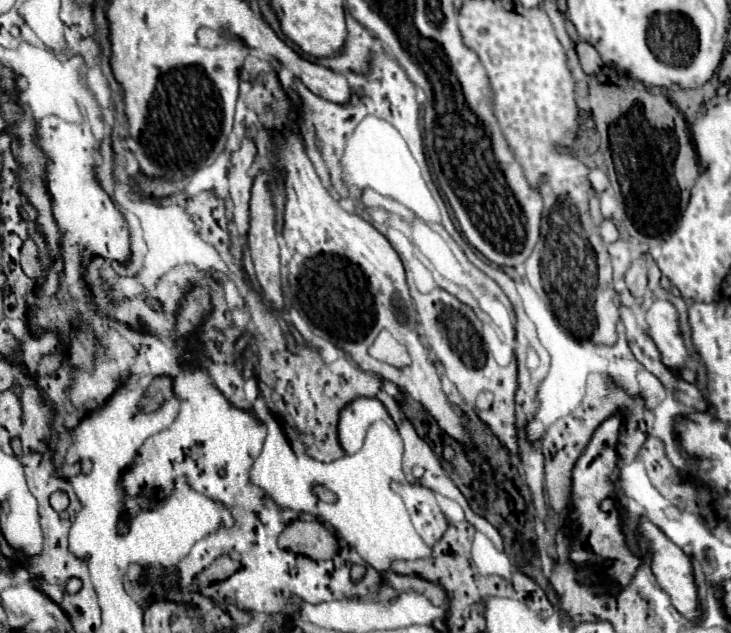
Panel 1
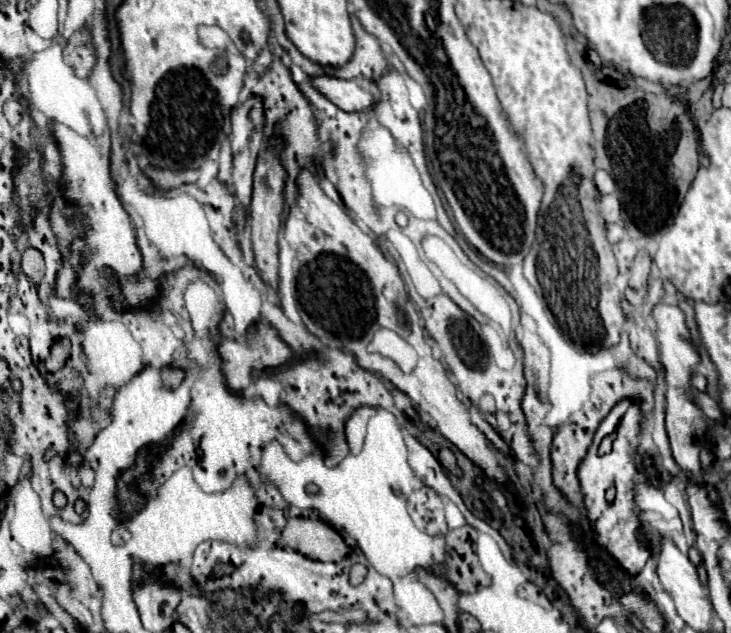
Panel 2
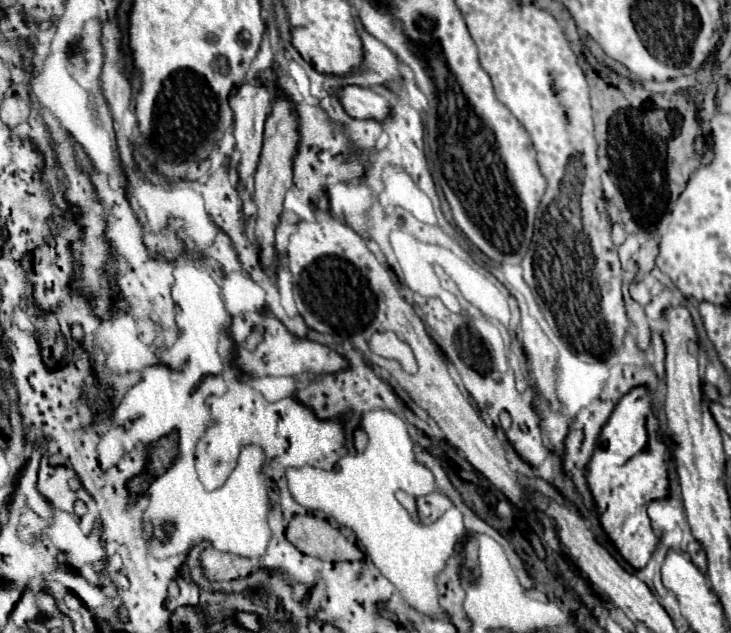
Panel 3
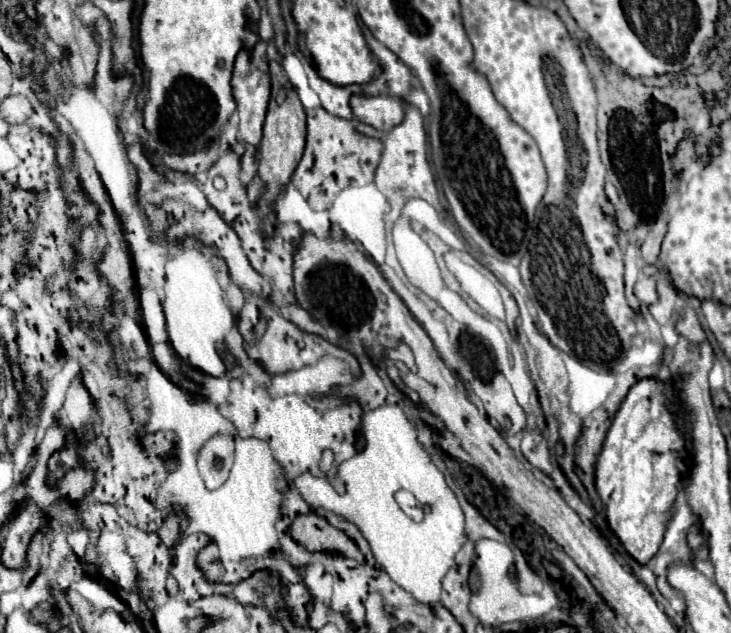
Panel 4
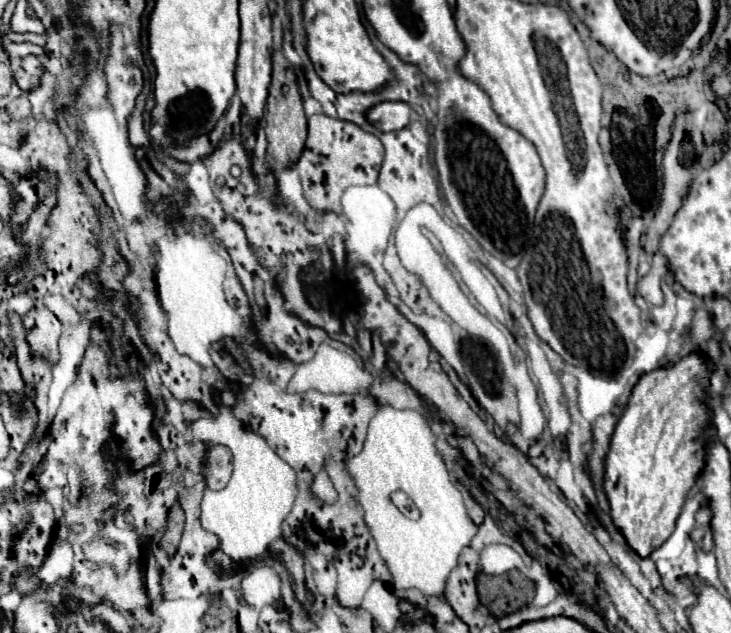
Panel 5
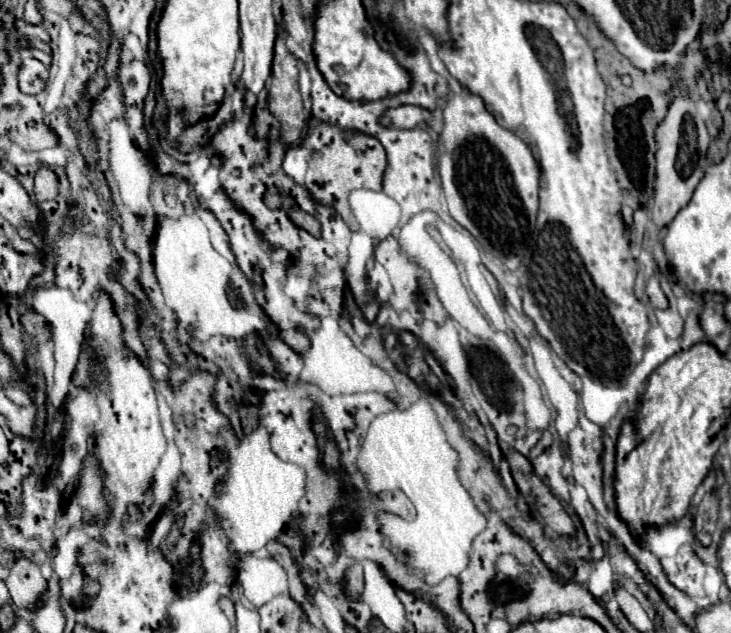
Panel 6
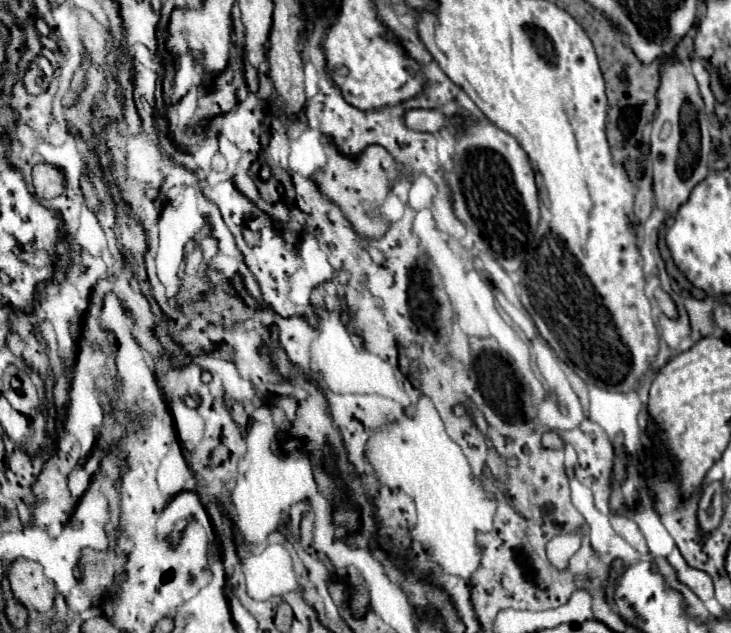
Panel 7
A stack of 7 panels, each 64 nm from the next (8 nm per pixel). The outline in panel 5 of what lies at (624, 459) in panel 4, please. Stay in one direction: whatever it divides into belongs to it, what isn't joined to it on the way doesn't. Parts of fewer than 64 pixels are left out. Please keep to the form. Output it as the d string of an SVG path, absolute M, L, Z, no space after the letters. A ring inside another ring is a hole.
M690 352L688 356L684 356L684 358L680 358L674 366L670 366L670 368L656 368L656 370L652 370L650 374L644 374L640 380L638 380L638 384L634 386L634 390L632 390L632 394L630 394L630 400L628 400L628 404L626 404L626 408L624 408L624 412L622 412L622 416L620 416L620 420L616 422L616 428L614 428L614 434L612 434L612 440L610 440L610 450L608 450L608 456L604 458L604 492L606 492L606 498L608 498L608 502L610 502L610 516L612 516L612 522L614 522L614 526L622 532L622 536L626 538L626 542L628 542L628 546L638 554L638 556L642 556L642 558L648 558L662 542L664 542L664 536L670 536L672 534L672 530L674 530L674 522L676 522L676 518L678 518L678 514L680 514L680 508L682 508L682 504L684 504L684 498L686 498L686 494L688 494L688 490L696 484L696 480L698 480L698 476L700 476L700 472L702 472L702 466L704 466L704 436L702 436L702 432L704 432L704 428L710 424L710 420L712 420L712 410L708 408L708 398L710 398L710 390L708 390L708 386L710 386L710 372L712 372L712 368L708 368L708 362L706 362L706 358L702 356L702 354L698 354L698 352Z

